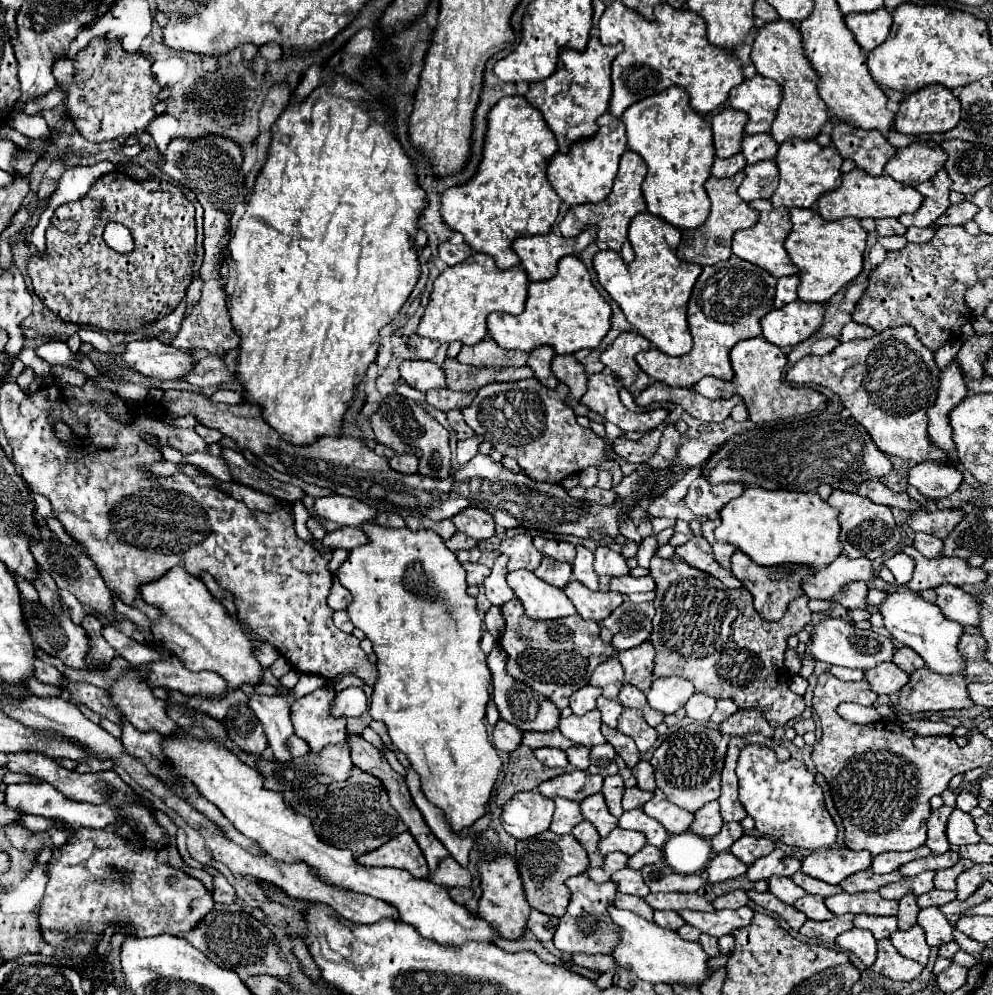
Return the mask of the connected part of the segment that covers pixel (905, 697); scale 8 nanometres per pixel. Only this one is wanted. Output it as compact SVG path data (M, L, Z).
M928 667L910 675L910 681L900 691L898 703L910 713L968 709L974 705L964 677L944 677L932 673Z

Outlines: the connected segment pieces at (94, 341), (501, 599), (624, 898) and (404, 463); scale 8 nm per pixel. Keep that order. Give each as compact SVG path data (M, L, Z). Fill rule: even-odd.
M80 329L78 335L82 342L91 343L95 349L103 353L123 354L126 350L127 344L112 345L107 336L99 330Z
M500 555L492 567L492 573L484 581L486 597L496 607L502 607L506 601L514 599L514 591L508 587L508 581L506 581L506 573L508 573L506 563L508 563L508 557Z
M616 893L616 899L614 899L614 905L620 907L620 909L628 909L640 917L644 917L646 921L652 921L654 917L654 909L640 897L634 897L634 895L624 895L624 893Z
M404 453L404 455L394 455L390 459L390 467L400 471L400 473L416 473L418 471L418 457L414 453Z

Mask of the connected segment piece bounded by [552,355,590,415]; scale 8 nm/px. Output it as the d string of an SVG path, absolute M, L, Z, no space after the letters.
M556 355L552 361L552 373L558 377L558 381L570 387L570 395L566 403L574 409L574 413L588 415L590 409L586 405L580 405L580 397L586 393L586 381L588 381L582 363L578 363L574 355Z

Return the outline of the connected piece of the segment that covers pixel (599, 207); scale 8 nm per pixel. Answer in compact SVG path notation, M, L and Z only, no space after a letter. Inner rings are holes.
M628 149L628 151L620 157L620 169L618 169L618 175L616 175L616 179L614 179L614 189L612 189L612 193L610 193L604 201L600 201L600 203L574 207L576 213L574 213L574 209L570 207L568 213L566 213L566 217L564 217L562 223L560 223L560 233L564 233L564 237L576 237L586 225L594 223L594 225L598 225L598 245L620 253L620 257L622 257L626 263L630 263L630 261L634 259L634 249L632 249L632 245L630 245L630 241L628 241L628 225L630 225L630 221L632 221L634 215L646 211L646 201L644 201L642 189L640 189L644 177L646 177L646 165L644 165L642 157Z

